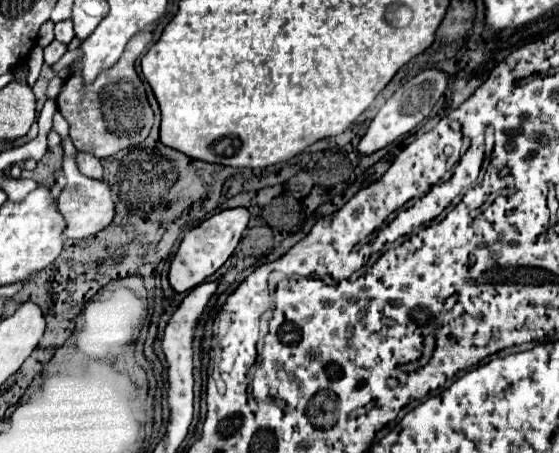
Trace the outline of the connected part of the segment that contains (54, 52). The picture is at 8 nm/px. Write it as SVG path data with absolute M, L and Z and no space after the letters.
M53 41L51 45L45 47L45 63L47 65L55 65L63 57L65 51L67 51L67 45L63 45L59 41Z

